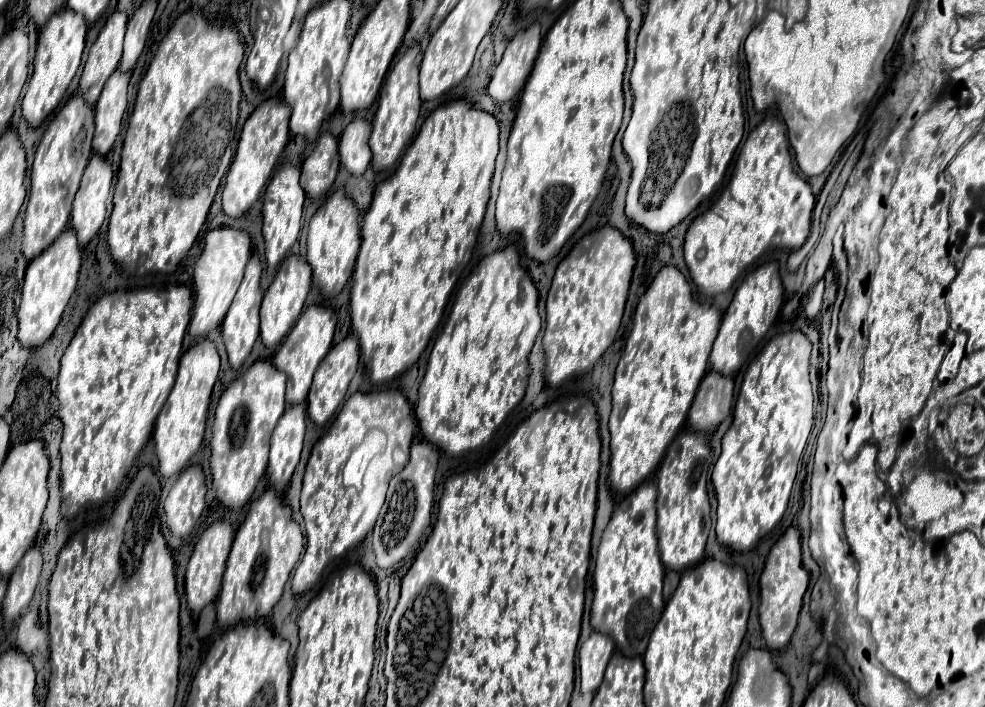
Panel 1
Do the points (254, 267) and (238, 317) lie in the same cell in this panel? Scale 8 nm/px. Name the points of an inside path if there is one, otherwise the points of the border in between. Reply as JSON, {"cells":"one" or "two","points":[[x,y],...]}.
{"cells":"one","points":[[246,302]]}

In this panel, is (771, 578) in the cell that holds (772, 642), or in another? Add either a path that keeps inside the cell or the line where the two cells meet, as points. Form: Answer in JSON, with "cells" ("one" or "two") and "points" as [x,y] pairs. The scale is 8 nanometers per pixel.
{"cells":"one","points":[[770,638]]}

